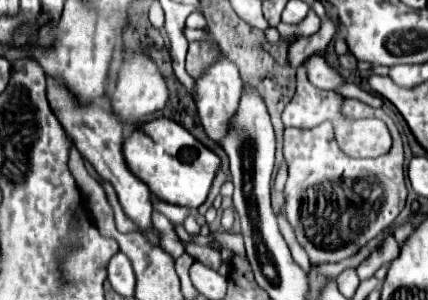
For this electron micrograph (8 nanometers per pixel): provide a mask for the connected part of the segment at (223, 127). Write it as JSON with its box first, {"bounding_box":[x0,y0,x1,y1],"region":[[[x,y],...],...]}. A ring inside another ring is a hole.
{"bounding_box":[196,56,242,144],"region":[[[222,56],[222,60],[218,64],[214,64],[202,78],[196,80],[196,86],[198,86],[196,88],[196,106],[198,106],[202,126],[210,140],[214,140],[216,144],[222,144],[222,140],[226,138],[226,134],[230,130],[230,124],[238,110],[240,94],[242,94],[242,80],[240,80],[238,68],[230,62],[226,62],[226,58]]]}

